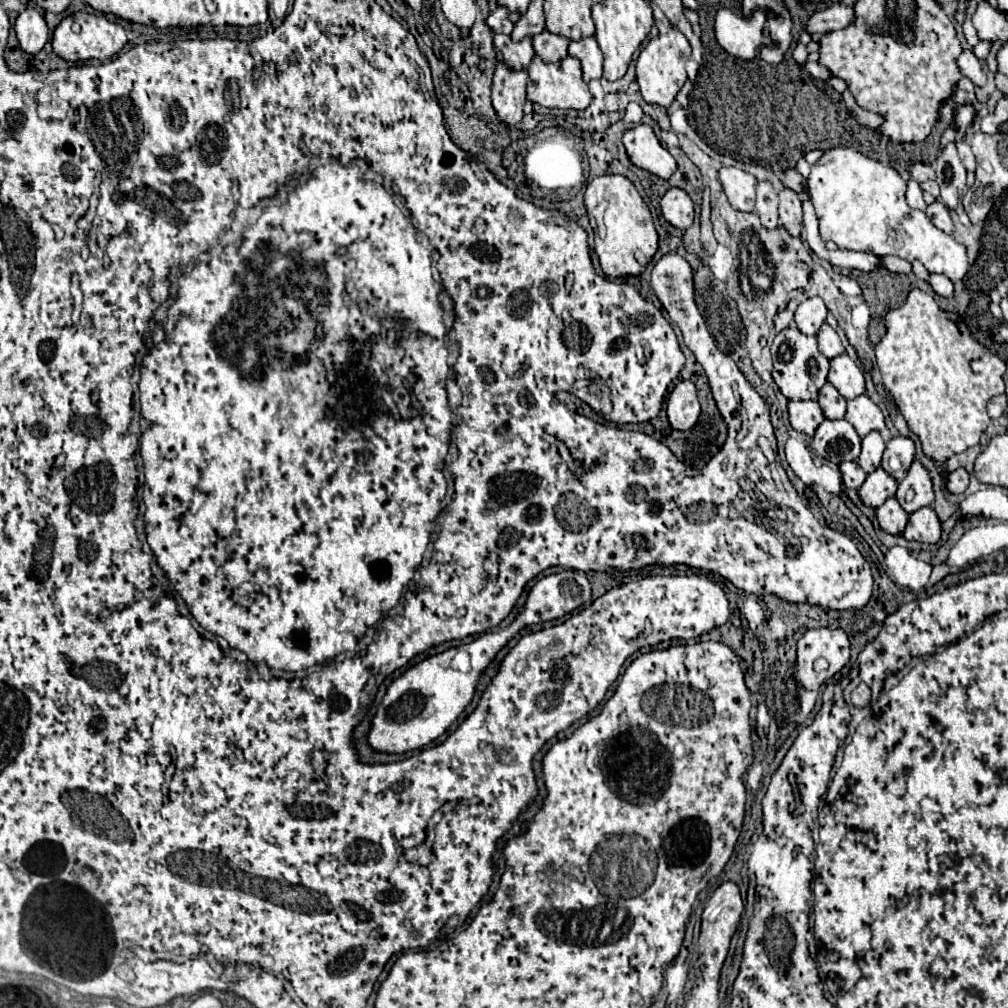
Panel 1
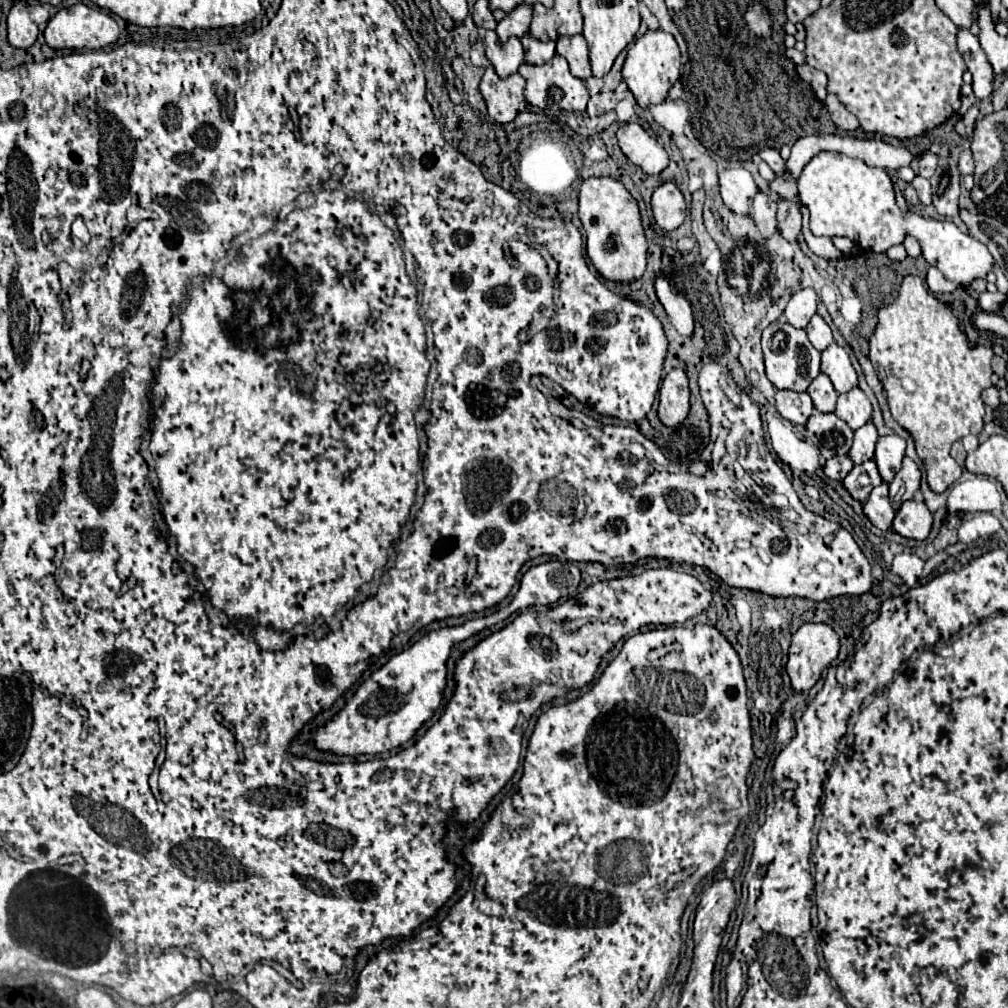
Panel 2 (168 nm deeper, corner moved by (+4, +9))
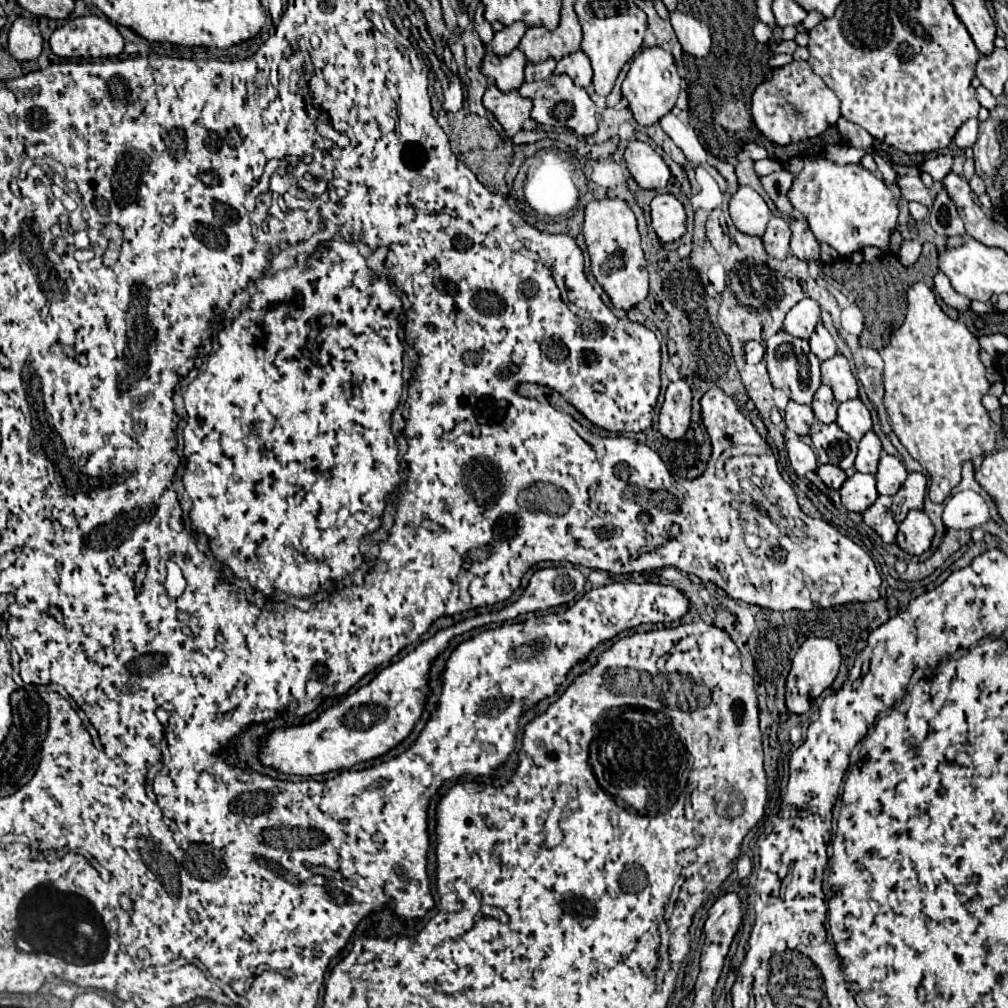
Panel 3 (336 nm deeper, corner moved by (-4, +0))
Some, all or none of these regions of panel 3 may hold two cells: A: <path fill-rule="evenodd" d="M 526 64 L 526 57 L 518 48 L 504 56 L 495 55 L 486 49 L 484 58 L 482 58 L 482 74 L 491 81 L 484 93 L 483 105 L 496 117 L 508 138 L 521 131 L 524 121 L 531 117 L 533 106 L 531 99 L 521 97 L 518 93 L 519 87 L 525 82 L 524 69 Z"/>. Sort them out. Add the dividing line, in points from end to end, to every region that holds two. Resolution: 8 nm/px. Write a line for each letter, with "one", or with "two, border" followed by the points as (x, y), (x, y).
A: two, border (491, 83), (495, 84), (503, 92), (513, 89), (517, 90)

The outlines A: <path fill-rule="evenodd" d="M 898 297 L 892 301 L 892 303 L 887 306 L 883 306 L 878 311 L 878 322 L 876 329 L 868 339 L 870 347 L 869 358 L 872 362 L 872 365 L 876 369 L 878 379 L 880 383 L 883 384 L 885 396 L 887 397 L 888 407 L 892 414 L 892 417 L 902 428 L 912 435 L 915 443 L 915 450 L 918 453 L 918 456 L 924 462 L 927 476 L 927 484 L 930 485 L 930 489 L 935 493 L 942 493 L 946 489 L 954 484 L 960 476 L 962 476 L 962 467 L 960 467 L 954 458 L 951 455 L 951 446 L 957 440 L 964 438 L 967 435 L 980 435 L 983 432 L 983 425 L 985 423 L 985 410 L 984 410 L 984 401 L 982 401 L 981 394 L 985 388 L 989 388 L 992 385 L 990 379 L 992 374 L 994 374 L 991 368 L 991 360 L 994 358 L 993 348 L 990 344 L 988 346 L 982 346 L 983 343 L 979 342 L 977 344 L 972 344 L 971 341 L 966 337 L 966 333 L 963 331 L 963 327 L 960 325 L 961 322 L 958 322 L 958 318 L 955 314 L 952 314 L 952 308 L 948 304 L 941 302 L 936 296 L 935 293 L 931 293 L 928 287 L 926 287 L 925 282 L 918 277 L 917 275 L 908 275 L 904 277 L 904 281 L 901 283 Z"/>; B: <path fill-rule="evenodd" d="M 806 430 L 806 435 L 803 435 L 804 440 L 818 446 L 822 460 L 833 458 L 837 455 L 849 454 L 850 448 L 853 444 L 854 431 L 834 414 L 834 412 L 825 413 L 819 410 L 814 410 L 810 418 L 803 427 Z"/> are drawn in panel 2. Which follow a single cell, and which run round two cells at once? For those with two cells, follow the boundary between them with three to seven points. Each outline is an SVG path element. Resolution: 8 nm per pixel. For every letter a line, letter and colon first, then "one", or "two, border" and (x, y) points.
A: one
B: one

